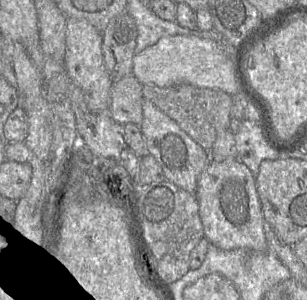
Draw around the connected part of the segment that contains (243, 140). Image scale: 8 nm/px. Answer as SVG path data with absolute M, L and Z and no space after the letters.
M243 120L234 134L238 159L256 178L263 160L277 160L280 154L264 139L257 122Z

